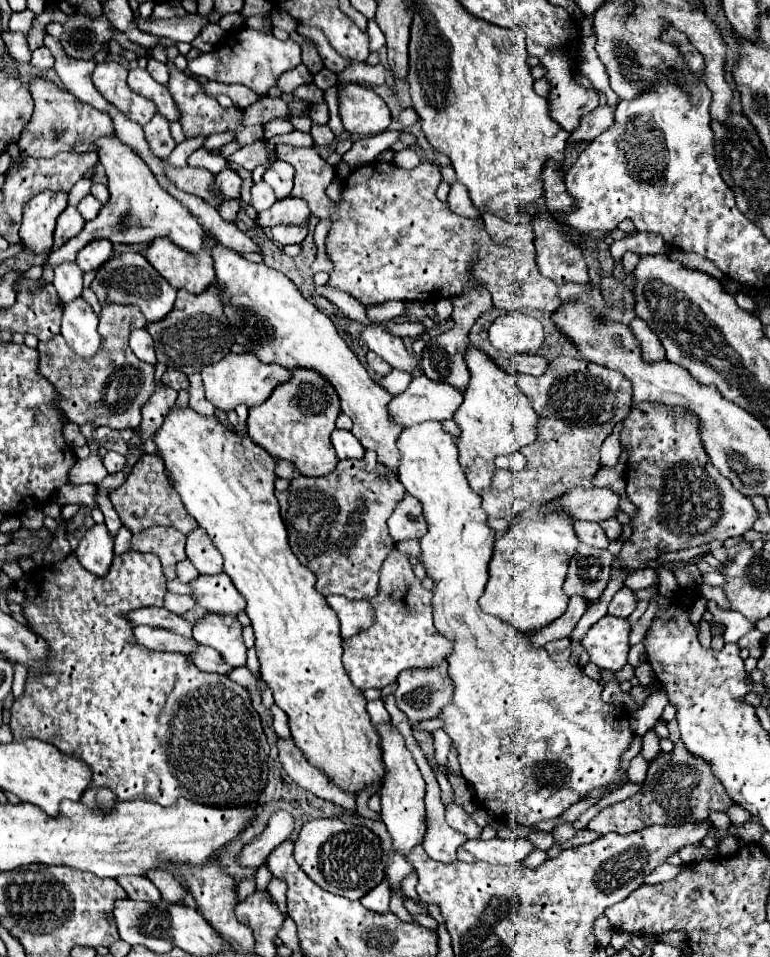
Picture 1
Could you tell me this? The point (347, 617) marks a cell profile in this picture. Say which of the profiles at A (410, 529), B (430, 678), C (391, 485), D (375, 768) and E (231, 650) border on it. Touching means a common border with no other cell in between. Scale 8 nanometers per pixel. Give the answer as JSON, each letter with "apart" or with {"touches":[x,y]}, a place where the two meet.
{"A":"apart","B":"apart","C":{"touches":[347,596]},"D":{"touches":[336,616]},"E":"apart"}

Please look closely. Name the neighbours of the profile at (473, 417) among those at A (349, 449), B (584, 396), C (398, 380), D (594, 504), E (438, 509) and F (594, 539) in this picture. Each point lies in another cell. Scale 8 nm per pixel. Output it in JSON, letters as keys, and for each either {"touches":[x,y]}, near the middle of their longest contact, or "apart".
{"A":"apart","B":{"touches":[532,408]},"C":"apart","D":"apart","E":{"touches":[463,470]},"F":"apart"}

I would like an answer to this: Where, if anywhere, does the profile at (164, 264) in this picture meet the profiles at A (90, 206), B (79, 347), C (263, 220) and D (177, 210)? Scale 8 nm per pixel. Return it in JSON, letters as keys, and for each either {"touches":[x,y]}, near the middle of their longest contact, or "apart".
{"A":"apart","B":"apart","C":"apart","D":{"touches":[178,246]}}

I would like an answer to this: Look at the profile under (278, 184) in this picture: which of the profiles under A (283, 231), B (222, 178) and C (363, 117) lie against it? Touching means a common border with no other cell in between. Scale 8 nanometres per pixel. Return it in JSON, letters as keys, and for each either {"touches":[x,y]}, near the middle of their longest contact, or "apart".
{"A":"apart","B":"apart","C":"apart"}

